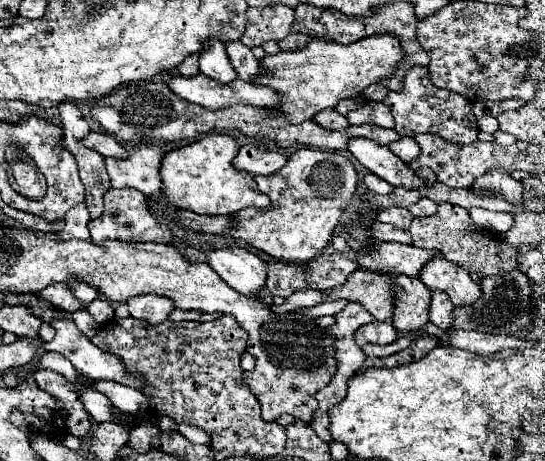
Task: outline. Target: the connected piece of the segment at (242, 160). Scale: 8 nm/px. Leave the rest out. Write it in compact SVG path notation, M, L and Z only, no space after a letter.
M241 146L237 156L233 158L235 170L243 170L251 176L257 176L257 174L271 176L277 170L281 170L285 162L287 162L287 158L281 152L263 150L257 146Z

